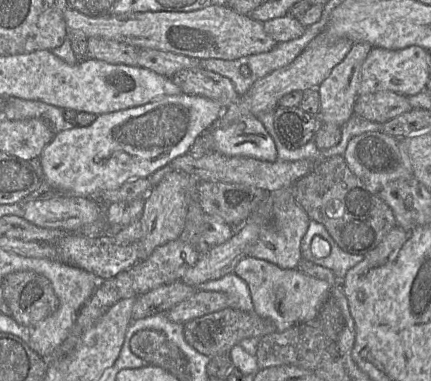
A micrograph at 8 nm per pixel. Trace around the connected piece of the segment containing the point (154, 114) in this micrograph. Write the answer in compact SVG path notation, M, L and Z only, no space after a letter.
M180 93L165 95L144 105L98 115L87 126L62 130L41 152L43 179L65 195L94 198L105 190L119 188L125 182L148 178L178 156L188 154L198 136L219 119L223 107L206 97Z

